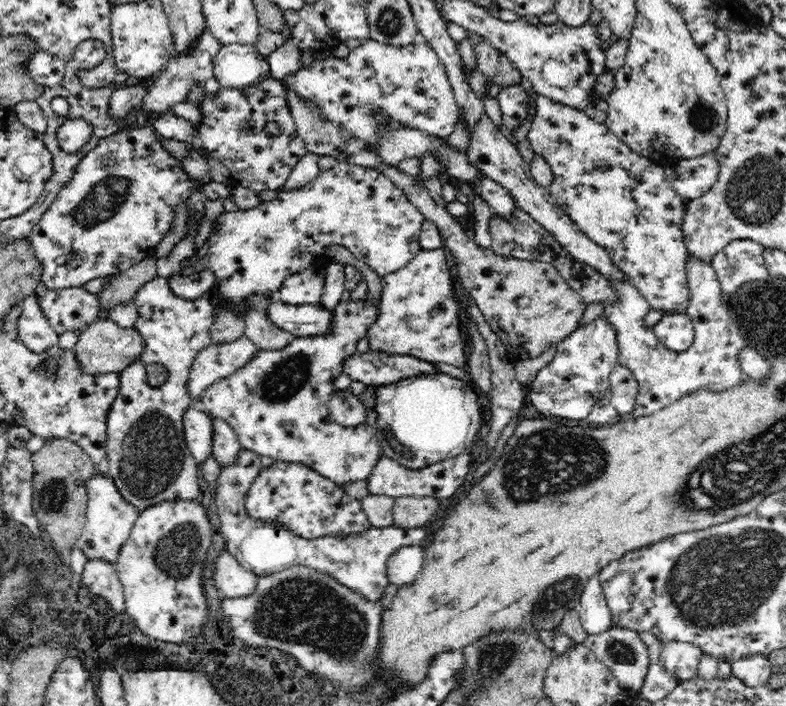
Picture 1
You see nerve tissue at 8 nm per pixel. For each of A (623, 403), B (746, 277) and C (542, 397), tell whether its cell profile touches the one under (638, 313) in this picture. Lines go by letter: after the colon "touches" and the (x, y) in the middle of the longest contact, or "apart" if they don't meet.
A: touches (635, 379)
B: touches (717, 282)
C: touches (617, 334)

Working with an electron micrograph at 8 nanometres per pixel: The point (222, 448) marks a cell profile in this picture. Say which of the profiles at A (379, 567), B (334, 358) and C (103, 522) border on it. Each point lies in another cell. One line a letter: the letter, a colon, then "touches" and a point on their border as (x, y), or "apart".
A: touches (236, 461)
B: touches (232, 429)
C: apart

